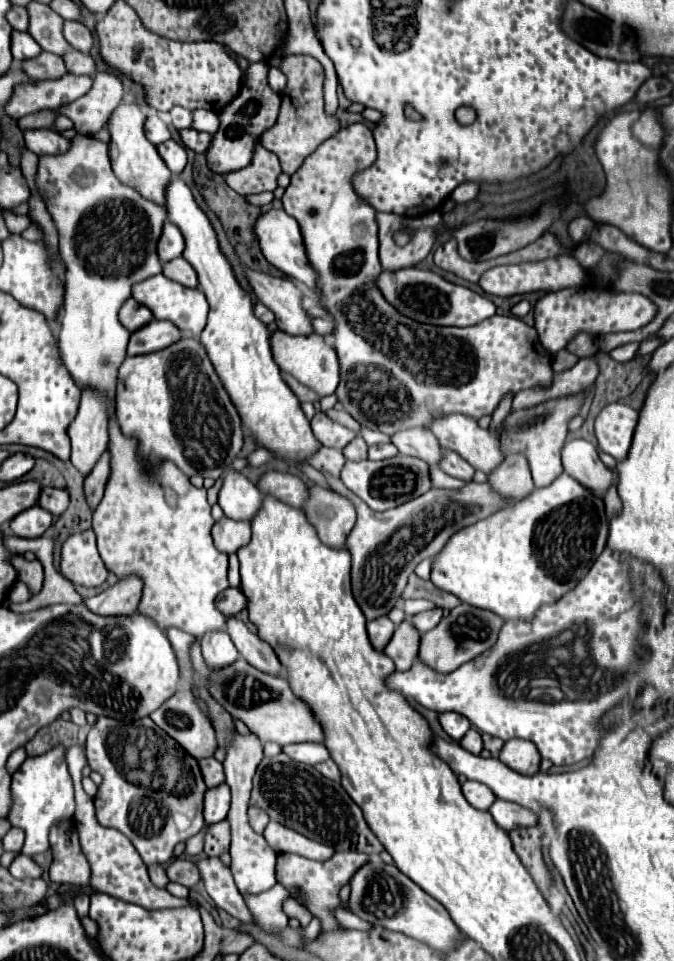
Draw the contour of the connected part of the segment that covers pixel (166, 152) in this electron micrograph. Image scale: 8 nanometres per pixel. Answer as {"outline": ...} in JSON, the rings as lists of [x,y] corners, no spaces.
{"outline":[[[167,140],[167,142],[159,144],[157,150],[159,150],[159,156],[163,158],[163,162],[167,164],[167,168],[169,168],[173,174],[179,174],[179,172],[185,168],[185,164],[187,164],[187,154],[185,154],[185,148],[183,148],[179,142]]]}

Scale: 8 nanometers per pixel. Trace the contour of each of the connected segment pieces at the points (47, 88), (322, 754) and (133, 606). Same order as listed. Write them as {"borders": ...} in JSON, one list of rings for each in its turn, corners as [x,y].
{"borders":[[[[65,74],[57,80],[33,80],[35,84],[17,84],[7,102],[5,112],[13,118],[23,118],[37,110],[53,110],[71,104],[91,88],[91,76]]],[[[301,742],[301,744],[289,744],[281,748],[287,756],[291,756],[295,762],[303,762],[309,766],[315,766],[317,762],[329,760],[329,752],[323,744],[317,742]]],[[[129,576],[127,580],[119,580],[113,588],[87,598],[83,604],[99,616],[131,616],[137,612],[141,586],[137,576]]]]}

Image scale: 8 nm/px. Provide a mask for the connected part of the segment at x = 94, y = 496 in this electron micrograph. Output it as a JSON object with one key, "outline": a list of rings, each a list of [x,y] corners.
{"outline":[[[105,452],[99,460],[99,464],[93,468],[93,472],[85,478],[85,500],[91,510],[97,508],[97,504],[103,498],[103,490],[109,478],[109,452]]]}

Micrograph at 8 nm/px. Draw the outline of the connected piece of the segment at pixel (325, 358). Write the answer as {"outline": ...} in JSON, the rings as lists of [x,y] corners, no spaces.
{"outline":[[[281,330],[271,332],[271,352],[273,360],[283,372],[289,372],[295,380],[299,380],[303,386],[311,388],[319,396],[329,396],[335,392],[339,384],[339,362],[335,356],[335,350],[325,344],[323,336],[319,334],[307,334],[307,336],[291,336]]]}

